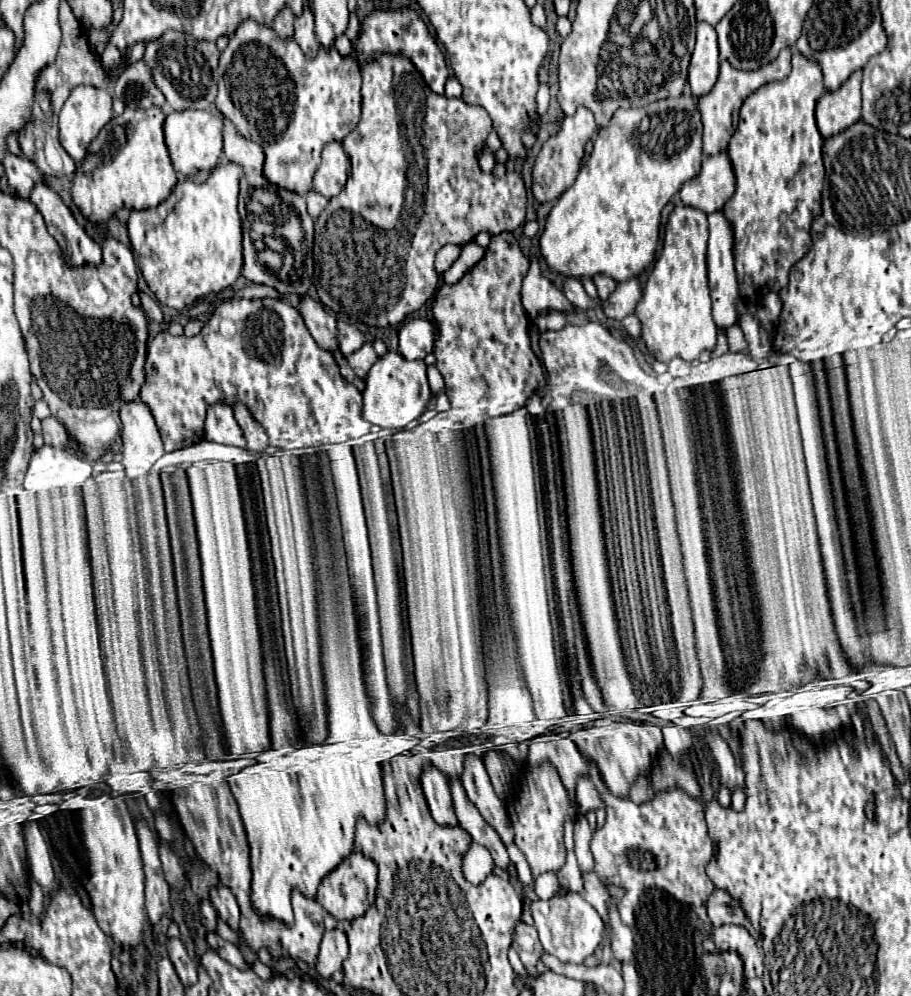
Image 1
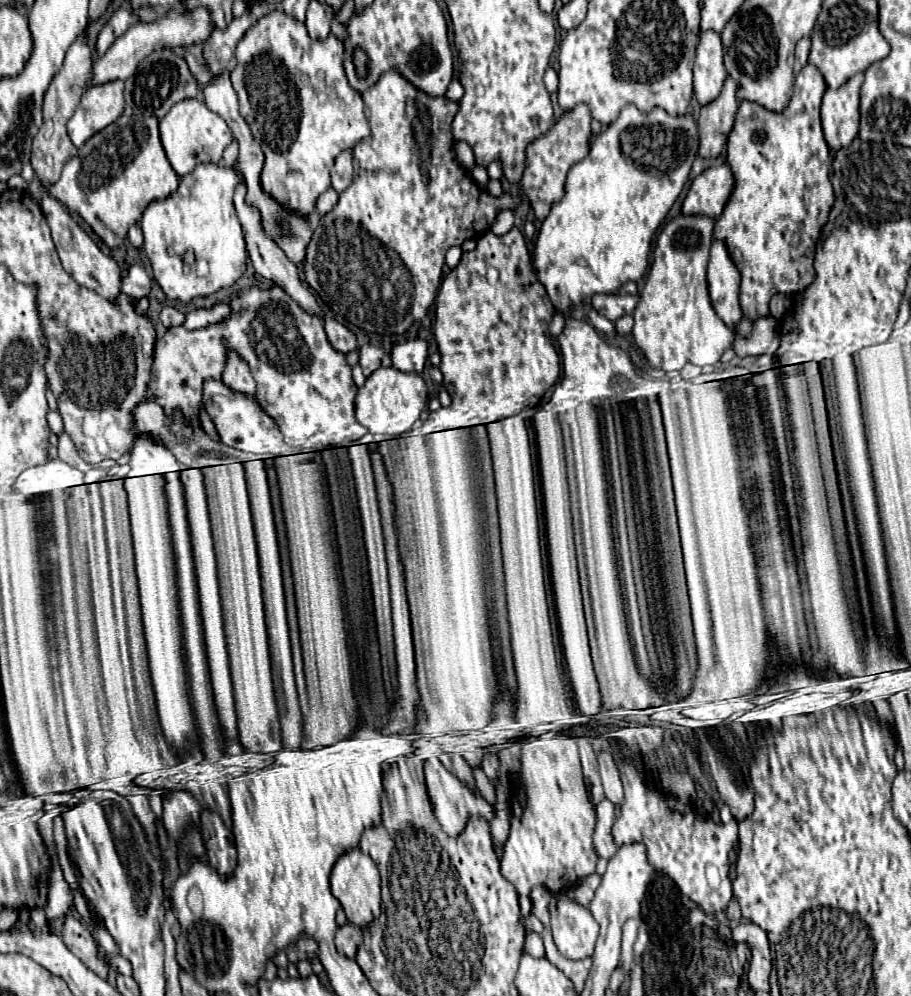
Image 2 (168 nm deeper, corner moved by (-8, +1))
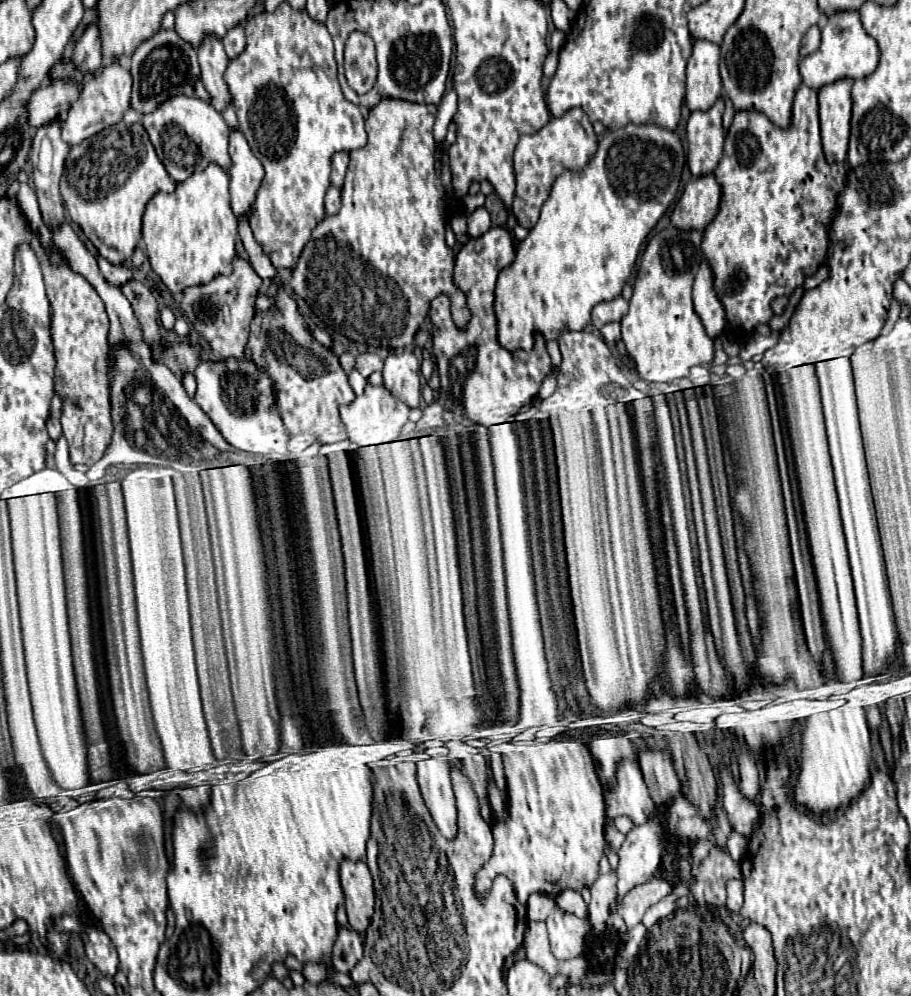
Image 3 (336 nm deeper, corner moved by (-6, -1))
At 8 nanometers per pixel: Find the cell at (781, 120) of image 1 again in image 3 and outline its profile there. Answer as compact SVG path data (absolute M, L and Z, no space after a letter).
M801 84L797 94L795 94L795 104L793 104L793 126L783 130L779 126L775 126L765 114L761 112L753 112L753 110L741 110L735 112L733 124L727 132L727 140L725 140L725 154L723 160L719 162L717 170L715 170L715 178L721 186L721 206L719 206L719 214L713 218L713 222L703 230L703 242L701 242L701 250L705 260L709 262L711 270L713 270L713 286L717 292L719 302L725 308L725 318L729 326L737 326L743 328L745 332L753 332L755 326L759 324L767 324L773 316L771 310L771 302L777 296L789 296L797 286L801 286L805 282L805 278L813 276L817 272L817 266L821 262L825 262L827 256L827 246L829 246L829 222L833 220L833 214L837 214L837 194L841 194L841 190L845 190L845 179L847 167L845 163L827 164L825 156L823 156L823 148L821 148L821 136L819 136L819 114L817 114L817 92L811 90L809 86Z

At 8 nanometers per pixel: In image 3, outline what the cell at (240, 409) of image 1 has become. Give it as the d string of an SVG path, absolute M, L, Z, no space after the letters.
M239 254L233 258L233 272L229 276L217 276L209 284L191 286L189 290L183 290L181 298L181 310L191 324L191 328L211 346L213 354L219 360L227 358L245 358L245 344L249 338L249 322L255 314L253 300L261 288L259 274L251 268L247 260L243 260Z

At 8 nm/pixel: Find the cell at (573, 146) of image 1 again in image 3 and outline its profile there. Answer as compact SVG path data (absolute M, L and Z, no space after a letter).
M581 108L567 110L561 118L551 118L547 126L543 126L537 134L521 136L515 154L513 154L513 172L517 180L515 196L513 196L513 216L517 222L531 230L539 218L539 210L549 196L549 190L555 178L565 170L581 170L597 152L597 136L593 132L593 124Z

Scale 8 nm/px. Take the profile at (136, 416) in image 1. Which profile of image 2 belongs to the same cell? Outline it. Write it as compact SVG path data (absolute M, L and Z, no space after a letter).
M139 434L135 438L135 446L131 450L131 470L129 476L145 476L145 474L167 474L173 470L183 470L175 456L157 442L149 434Z

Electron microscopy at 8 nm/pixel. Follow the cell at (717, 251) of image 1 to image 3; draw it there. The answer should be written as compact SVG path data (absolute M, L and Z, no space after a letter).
M705 260L701 262L701 268L695 276L693 304L695 304L697 316L701 318L701 324L705 326L705 332L711 338L717 338L725 328L725 310L723 310L721 302L715 296L713 272L711 272L711 268Z

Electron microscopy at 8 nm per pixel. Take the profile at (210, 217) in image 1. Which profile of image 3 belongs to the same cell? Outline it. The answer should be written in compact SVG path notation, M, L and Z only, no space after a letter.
M209 164L205 170L179 182L175 192L157 192L149 200L143 216L143 240L147 244L151 268L173 294L183 292L189 286L207 284L219 274L229 274L237 240L229 174L221 166Z

